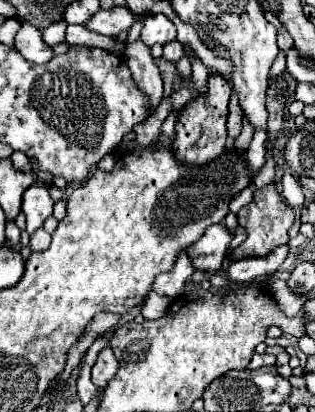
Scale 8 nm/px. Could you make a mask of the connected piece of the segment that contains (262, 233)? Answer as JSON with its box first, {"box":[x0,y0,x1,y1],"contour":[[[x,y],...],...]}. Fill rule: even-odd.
{"box":[232,182,296,258],"contour":[[[270,182],[262,190],[254,190],[252,202],[238,212],[238,222],[248,230],[248,238],[234,250],[232,258],[262,256],[262,254],[268,254],[270,250],[278,248],[280,244],[286,244],[288,242],[288,228],[294,224],[294,218],[296,218],[294,210],[282,202],[274,182]]]}

